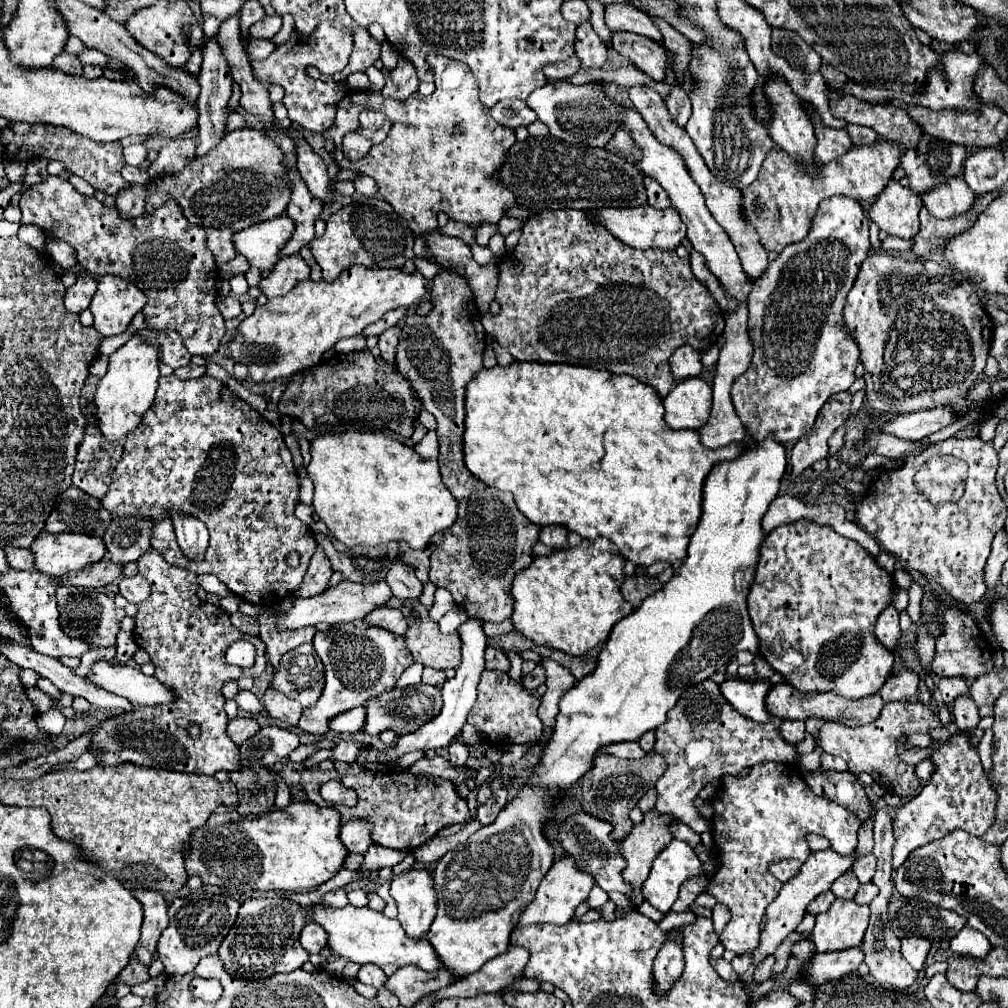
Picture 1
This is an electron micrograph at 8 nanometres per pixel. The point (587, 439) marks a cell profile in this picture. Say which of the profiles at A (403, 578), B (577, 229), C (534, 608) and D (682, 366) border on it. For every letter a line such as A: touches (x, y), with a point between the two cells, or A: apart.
A: apart
B: touches (594, 368)
C: touches (611, 541)
D: apart

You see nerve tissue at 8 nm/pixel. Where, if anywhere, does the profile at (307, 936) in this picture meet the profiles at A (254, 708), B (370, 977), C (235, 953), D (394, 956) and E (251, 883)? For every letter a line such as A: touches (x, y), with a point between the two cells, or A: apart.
A: apart
B: apart
C: touches (300, 941)
D: touches (324, 929)
E: apart

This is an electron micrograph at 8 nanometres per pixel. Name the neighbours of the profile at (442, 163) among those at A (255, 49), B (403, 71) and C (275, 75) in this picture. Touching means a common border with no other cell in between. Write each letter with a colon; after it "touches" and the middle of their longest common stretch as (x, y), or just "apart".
A: apart
B: touches (395, 98)
C: touches (335, 112)

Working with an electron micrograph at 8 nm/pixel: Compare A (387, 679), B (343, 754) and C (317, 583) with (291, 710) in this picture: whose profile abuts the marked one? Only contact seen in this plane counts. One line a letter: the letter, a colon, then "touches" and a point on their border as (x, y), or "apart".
A: touches (300, 716)
B: apart
C: apart

